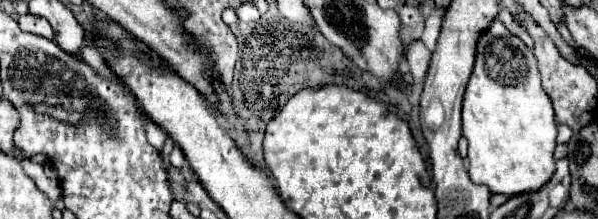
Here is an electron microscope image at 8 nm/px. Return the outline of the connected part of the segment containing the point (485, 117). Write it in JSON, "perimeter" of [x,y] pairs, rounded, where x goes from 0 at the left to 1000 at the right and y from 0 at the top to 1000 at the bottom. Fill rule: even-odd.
{"perimeter":[[[831,87],[814,142],[804,151],[798,187],[794,306],[774,452],[774,626],[784,644],[784,808],[794,836],[814,845],[821,881],[841,881],[855,900],[878,872],[898,872],[928,781],[925,689],[931,662],[931,571],[921,452],[905,397],[898,279],[888,224],[881,224],[868,169],[855,160]],[[831,352],[868,352],[868,379],[838,379]]]}

